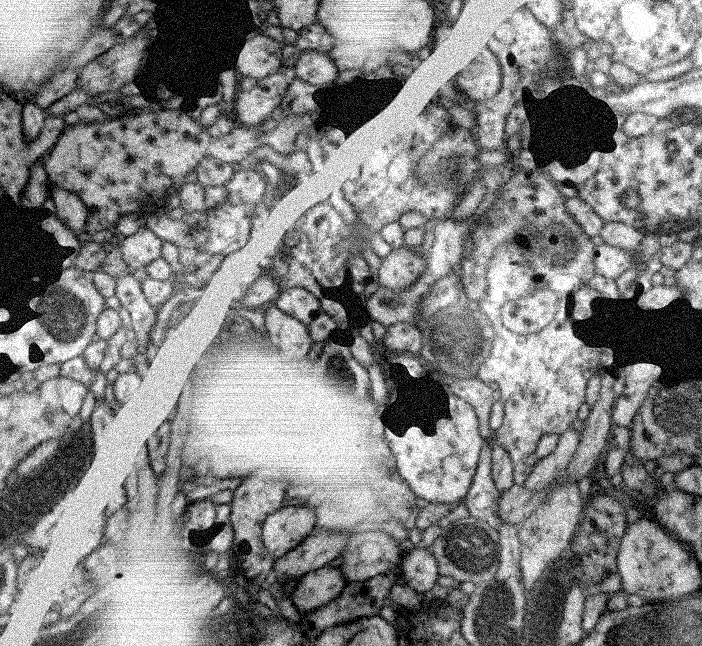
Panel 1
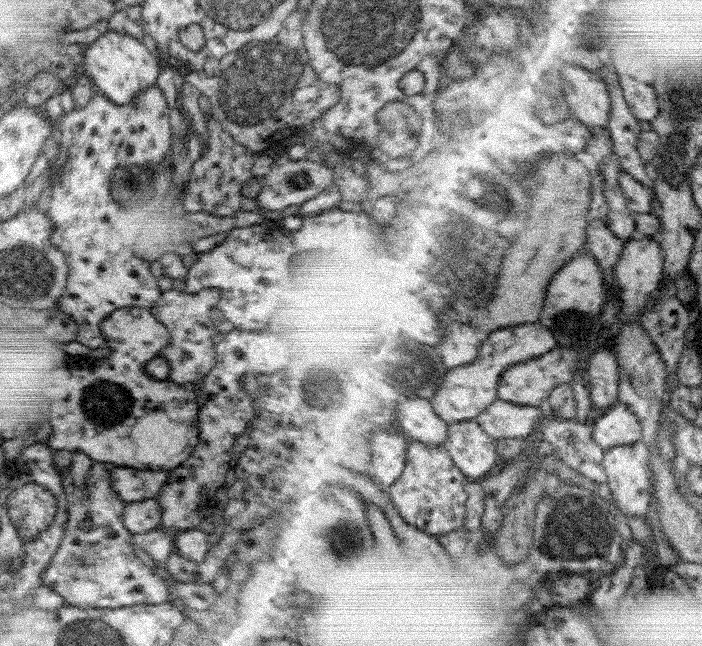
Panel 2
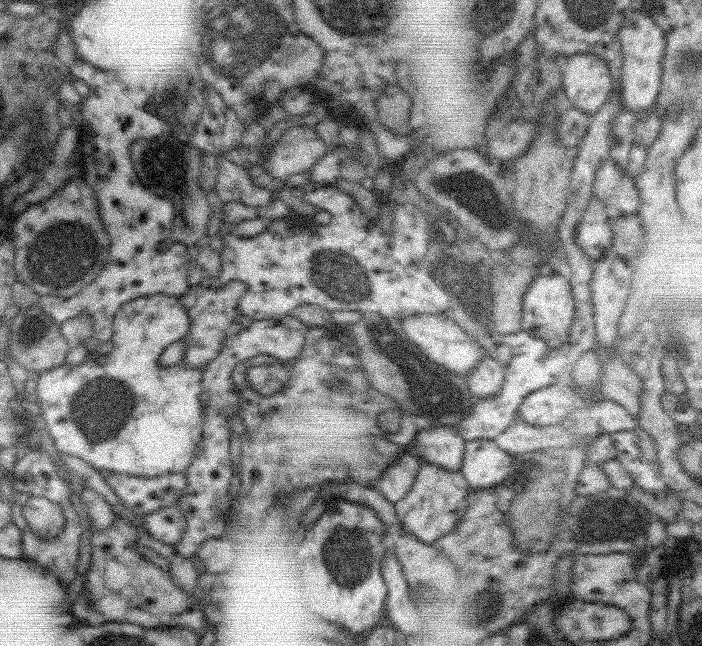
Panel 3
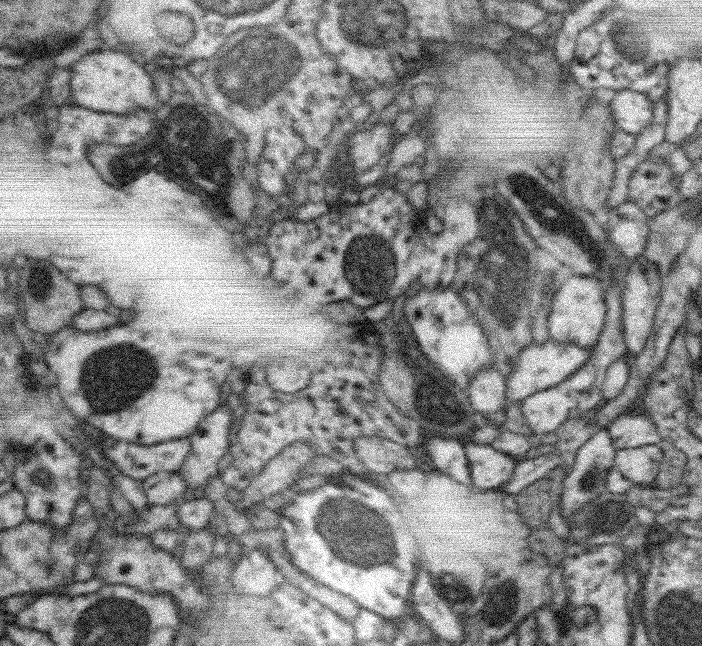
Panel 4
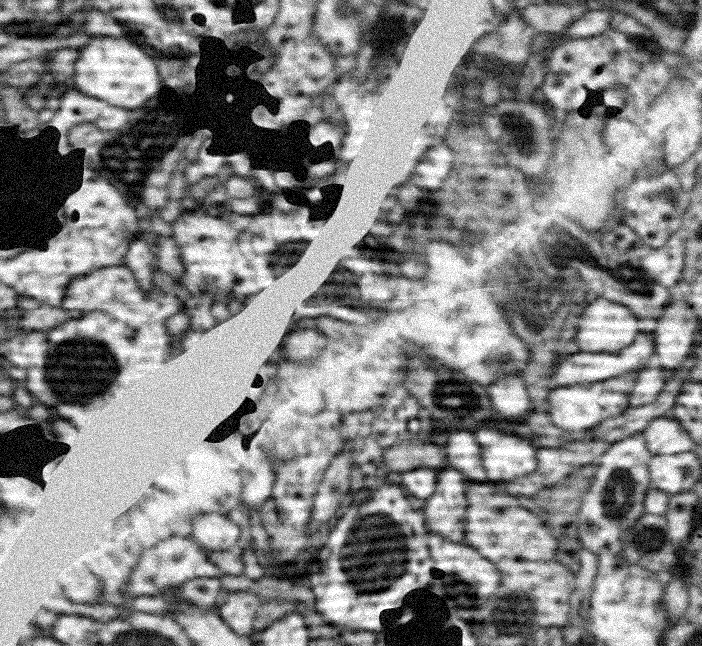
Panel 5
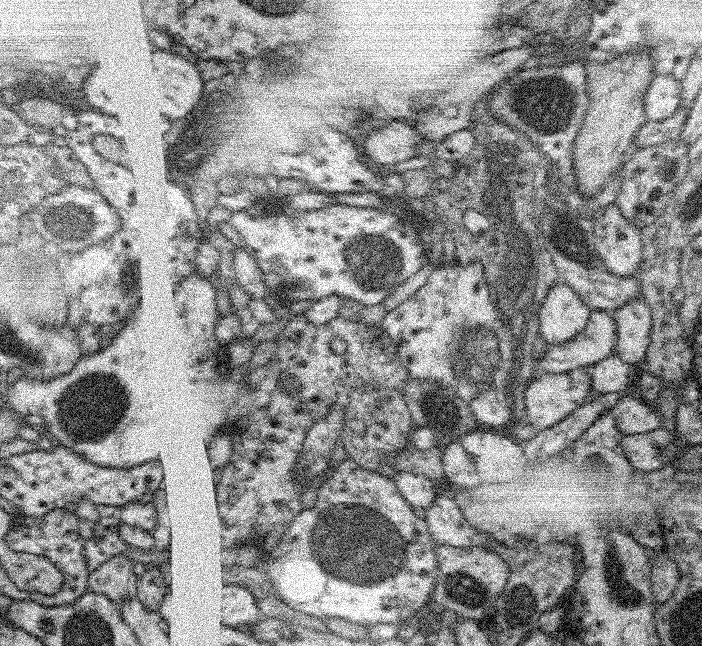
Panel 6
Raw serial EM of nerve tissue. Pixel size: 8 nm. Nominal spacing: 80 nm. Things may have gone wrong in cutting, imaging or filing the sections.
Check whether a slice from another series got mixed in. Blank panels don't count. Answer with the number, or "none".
1

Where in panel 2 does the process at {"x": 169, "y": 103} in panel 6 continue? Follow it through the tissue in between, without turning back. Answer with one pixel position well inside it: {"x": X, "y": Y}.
{"x": 117, "y": 64}

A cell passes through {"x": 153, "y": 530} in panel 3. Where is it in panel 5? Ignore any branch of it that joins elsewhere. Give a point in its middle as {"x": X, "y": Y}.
{"x": 218, "y": 532}

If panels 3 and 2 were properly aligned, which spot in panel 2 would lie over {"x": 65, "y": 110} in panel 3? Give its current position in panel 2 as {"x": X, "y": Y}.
{"x": 51, "y": 127}

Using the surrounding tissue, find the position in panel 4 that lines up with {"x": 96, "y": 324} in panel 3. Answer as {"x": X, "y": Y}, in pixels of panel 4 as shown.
{"x": 112, "y": 290}

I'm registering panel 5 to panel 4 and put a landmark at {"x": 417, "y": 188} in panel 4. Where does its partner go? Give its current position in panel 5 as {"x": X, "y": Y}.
{"x": 387, "y": 219}

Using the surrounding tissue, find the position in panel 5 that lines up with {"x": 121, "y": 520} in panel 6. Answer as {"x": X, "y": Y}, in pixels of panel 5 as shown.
{"x": 196, "y": 539}

